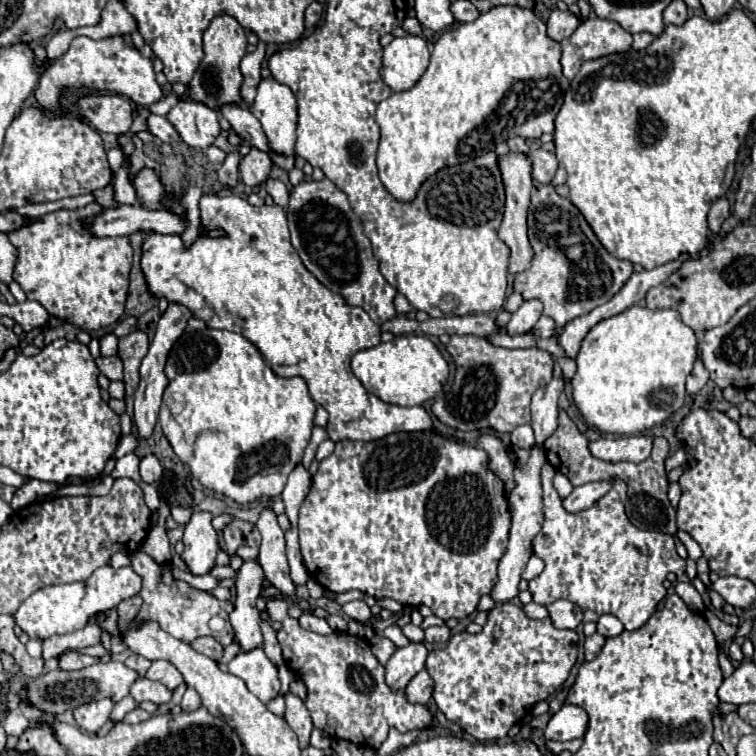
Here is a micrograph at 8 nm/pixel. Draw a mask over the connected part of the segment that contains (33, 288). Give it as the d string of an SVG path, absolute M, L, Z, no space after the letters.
M90 203L76 211L54 211L50 215L32 219L30 227L22 227L10 233L10 243L18 249L18 261L14 269L14 281L20 283L22 291L30 301L38 301L52 317L72 323L84 331L100 331L112 327L124 313L128 295L128 275L132 267L132 247L128 237L92 237L84 227L84 219L98 215L102 207Z

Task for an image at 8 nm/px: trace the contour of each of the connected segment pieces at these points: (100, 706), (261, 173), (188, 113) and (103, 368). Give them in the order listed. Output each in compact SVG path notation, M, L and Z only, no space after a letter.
M100 699L100 701L90 701L74 711L74 717L78 725L88 731L88 733L98 733L102 725L110 719L114 701L112 699Z
M250 147L250 153L246 157L242 157L240 161L240 179L250 185L250 187L258 187L268 179L272 167L272 159L266 151L260 151L256 147Z
M180 101L170 109L166 119L176 127L184 143L196 149L206 149L220 135L218 113L204 103Z
M98 357L96 365L101 374L106 375L110 381L120 381L122 379L122 361L114 357Z

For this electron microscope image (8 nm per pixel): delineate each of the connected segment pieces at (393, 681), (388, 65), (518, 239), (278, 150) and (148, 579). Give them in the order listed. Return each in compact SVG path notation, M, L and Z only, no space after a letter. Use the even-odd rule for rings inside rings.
M410 643L408 647L396 649L396 653L388 659L386 663L386 673L384 679L388 683L388 687L392 687L392 691L404 689L410 679L424 669L426 663L426 647L422 643Z
M396 37L388 47L384 47L384 65L380 75L392 91L406 91L424 75L430 55L422 37Z
M510 151L506 155L498 155L498 167L500 167L504 191L506 191L504 219L502 219L502 225L498 229L498 237L510 249L510 273L520 273L520 271L530 267L530 261L532 261L532 255L534 255L534 251L528 243L528 233L526 233L526 211L528 211L530 193L532 193L532 187L534 187L532 165L530 165L530 159L524 153Z
M266 77L258 85L258 95L250 111L262 123L270 151L276 155L292 155L298 121L294 93L286 85Z
M136 551L132 557L132 569L142 577L142 591L140 591L140 597L144 599L138 615L136 615L136 623L142 623L142 621L154 621L158 623L166 633L170 633L172 637L180 639L180 641L194 641L196 637L202 637L202 635L210 635L214 637L216 641L220 641L224 647L232 643L234 635L232 635L232 625L228 623L228 613L232 611L232 603L222 603L218 601L216 597L208 595L206 591L200 591L200 589L192 589L188 583L184 581L176 581L170 573L170 567L168 565L158 565L152 557L148 557L146 553L142 551ZM218 615L222 619L226 619L226 627L224 631L210 631L208 627L208 621Z

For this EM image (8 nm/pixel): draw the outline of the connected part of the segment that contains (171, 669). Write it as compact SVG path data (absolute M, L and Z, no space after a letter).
M152 661L152 667L148 669L146 677L152 679L152 681L158 681L158 683L162 683L162 685L166 685L166 687L172 689L172 691L174 691L178 685L184 683L180 671L178 671L172 663L168 663L168 661Z

